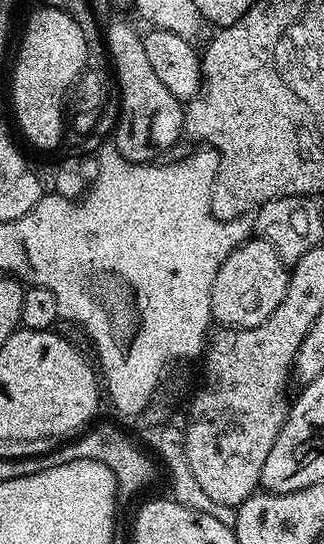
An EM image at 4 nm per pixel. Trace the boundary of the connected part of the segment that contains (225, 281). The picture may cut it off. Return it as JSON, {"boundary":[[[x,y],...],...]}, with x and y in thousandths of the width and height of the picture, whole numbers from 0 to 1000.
{"boundary":[[[796,439],[753,441],[750,449],[716,456],[713,467],[694,476],[694,483],[682,483],[657,513],[654,585],[679,599],[710,601],[728,608],[778,605],[818,594],[818,586],[830,586],[830,579],[855,572],[855,557],[880,550],[889,507],[889,489],[830,447]]]}

